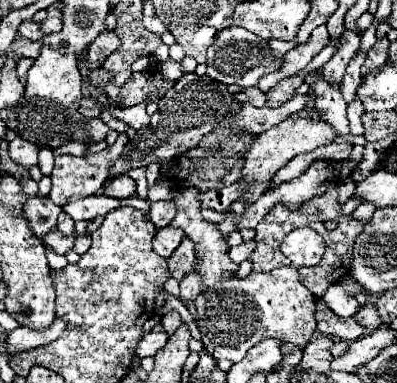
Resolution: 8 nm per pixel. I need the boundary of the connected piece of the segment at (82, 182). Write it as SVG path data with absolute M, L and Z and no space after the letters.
M119 133L115 143L109 145L107 149L103 149L101 155L95 153L95 155L87 155L87 157L73 157L73 155L55 157L55 167L53 167L53 173L51 173L51 179L53 179L53 189L51 189L53 203L55 205L65 205L65 203L71 203L75 199L85 199L85 197L91 197L91 195L99 193L101 185L107 181L111 161L117 161L121 157L127 141L129 141L127 135Z

